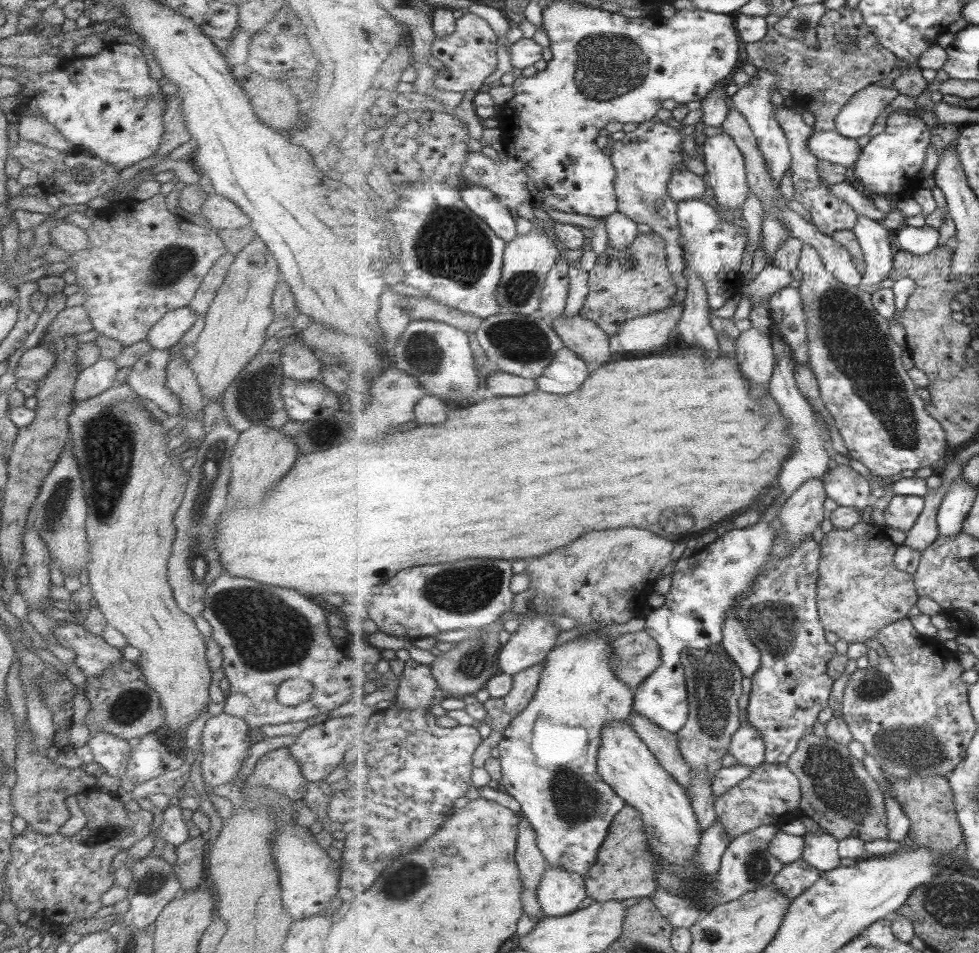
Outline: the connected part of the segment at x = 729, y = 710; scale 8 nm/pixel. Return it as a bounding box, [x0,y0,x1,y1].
[678,644,744,781]

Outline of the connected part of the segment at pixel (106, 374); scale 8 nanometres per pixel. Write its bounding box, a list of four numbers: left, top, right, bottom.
[72,359,117,401]

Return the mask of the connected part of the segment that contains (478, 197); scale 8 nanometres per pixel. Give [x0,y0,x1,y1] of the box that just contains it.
[461,185,517,242]

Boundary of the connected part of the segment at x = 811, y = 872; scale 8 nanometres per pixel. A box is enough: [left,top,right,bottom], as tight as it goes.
[774,858,819,900]

